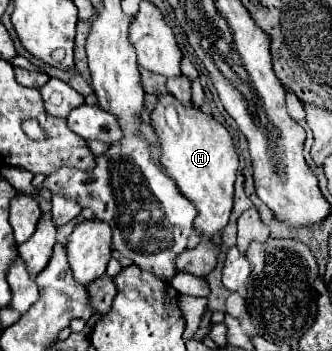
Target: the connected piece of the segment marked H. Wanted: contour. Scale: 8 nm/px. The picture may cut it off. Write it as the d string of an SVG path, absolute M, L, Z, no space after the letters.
M157 94L157 104L151 112L151 128L155 130L157 138L159 138L159 148L161 148L161 168L165 170L165 174L169 178L175 180L179 192L197 208L197 216L195 216L195 230L203 232L207 238L213 232L221 232L227 222L229 222L229 214L233 208L233 184L235 184L235 176L237 176L237 168L239 168L239 156L235 152L233 146L233 138L227 132L227 128L213 116L203 112L201 108L189 104L181 104L173 94Z

